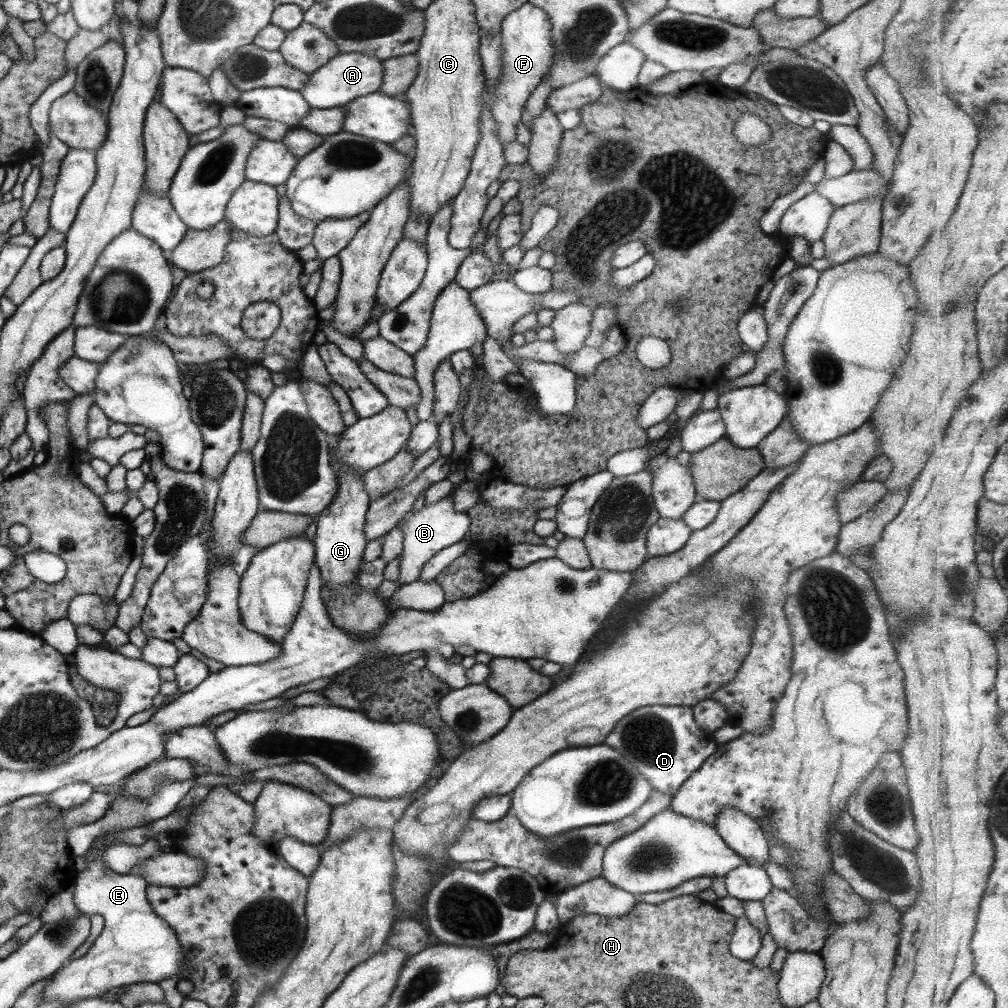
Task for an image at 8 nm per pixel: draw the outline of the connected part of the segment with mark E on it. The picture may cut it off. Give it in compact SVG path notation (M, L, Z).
M99 853L85 863L85 868L78 871L74 880L73 902L77 910L85 915L99 914L104 923L99 936L91 943L91 946L79 958L70 960L61 965L45 983L42 988L40 1002L71 1002L95 996L104 992L135 983L156 983L158 980L166 979L184 967L184 960L179 941L168 925L159 918L148 905L145 888L147 883L138 875L115 874L111 872L103 862L102 854Z

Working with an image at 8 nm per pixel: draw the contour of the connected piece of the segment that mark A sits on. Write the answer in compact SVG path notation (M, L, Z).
M355 52L337 54L327 61L321 68L309 74L308 81L300 88L300 95L309 104L310 108L330 109L343 107L348 102L377 92L382 83L382 61L375 60L371 56Z

